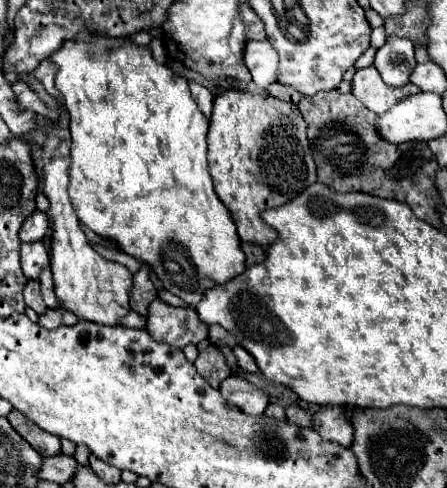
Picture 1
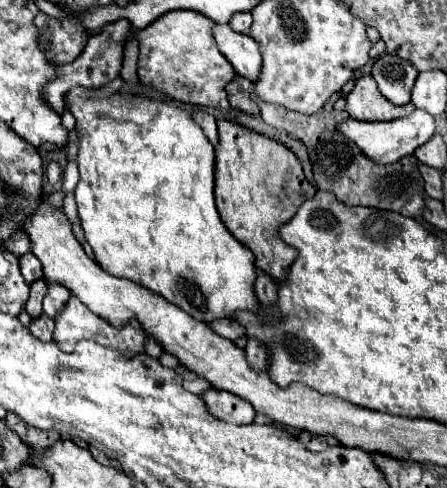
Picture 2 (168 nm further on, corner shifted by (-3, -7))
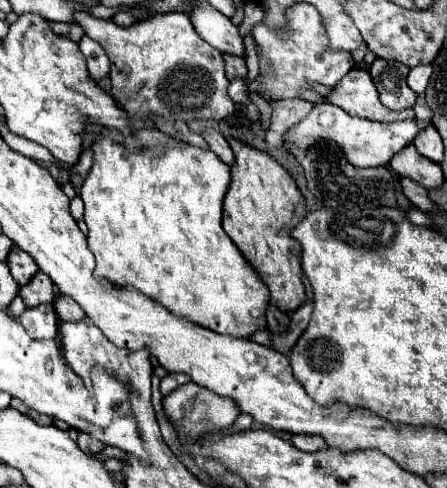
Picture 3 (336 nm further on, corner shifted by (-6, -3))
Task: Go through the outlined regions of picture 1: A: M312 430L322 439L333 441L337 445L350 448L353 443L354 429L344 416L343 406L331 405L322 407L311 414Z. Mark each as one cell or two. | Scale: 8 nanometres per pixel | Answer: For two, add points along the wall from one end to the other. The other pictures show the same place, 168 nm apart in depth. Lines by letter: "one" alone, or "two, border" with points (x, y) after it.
A: one

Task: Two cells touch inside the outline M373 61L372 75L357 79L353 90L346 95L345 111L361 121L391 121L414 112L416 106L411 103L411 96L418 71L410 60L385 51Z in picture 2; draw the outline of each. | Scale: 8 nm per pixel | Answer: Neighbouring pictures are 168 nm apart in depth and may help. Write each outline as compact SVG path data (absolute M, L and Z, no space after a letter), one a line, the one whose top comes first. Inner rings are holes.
M385 51L373 61L372 77L381 94L393 104L408 104L418 76L418 71L410 60Z
M372 75L357 79L353 90L346 95L345 111L356 120L391 121L408 116L415 109L411 101L403 105L389 102L381 94Z

